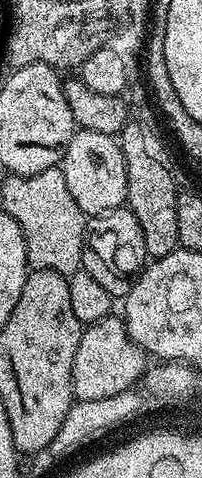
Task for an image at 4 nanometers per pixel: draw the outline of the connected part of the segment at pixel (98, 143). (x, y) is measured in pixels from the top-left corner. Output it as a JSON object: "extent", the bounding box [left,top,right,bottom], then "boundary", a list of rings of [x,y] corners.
{"extent":[60,130,126,217],"boundary":[[[75,130],[60,164],[68,193],[88,217],[106,215],[126,203],[126,162],[121,142],[108,133]]]}

